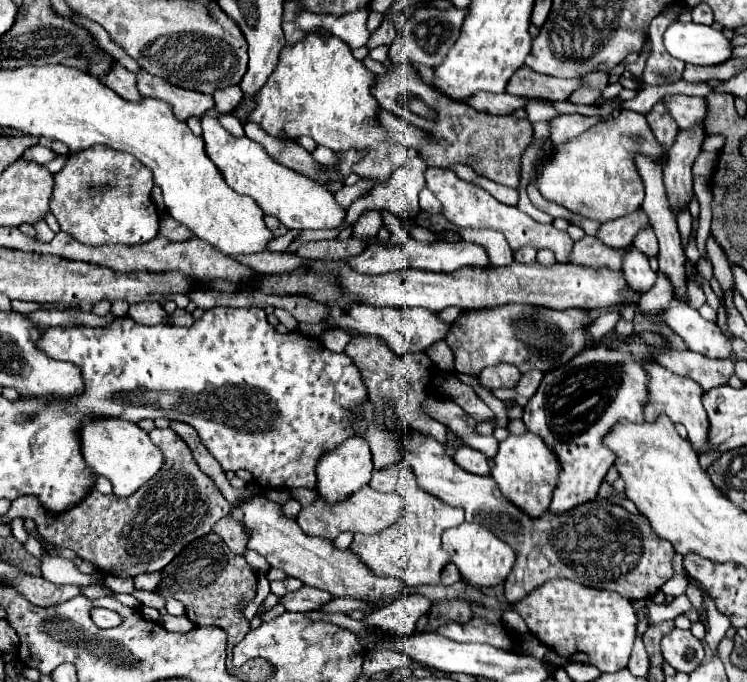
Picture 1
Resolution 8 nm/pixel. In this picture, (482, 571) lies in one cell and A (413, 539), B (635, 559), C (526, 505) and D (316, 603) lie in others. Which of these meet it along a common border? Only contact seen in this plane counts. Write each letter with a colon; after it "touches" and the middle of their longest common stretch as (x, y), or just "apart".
A: touches (441, 540)
B: touches (501, 540)
C: apart
D: apart

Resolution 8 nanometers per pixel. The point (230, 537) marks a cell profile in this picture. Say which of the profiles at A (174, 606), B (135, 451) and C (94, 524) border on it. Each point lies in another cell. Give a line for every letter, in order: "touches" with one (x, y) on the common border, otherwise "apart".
A: apart
B: apart
C: touches (217, 521)

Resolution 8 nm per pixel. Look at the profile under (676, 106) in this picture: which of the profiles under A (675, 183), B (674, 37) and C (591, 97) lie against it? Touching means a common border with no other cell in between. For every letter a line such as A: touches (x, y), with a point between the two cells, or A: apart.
A: touches (692, 126)
B: apart
C: apart

